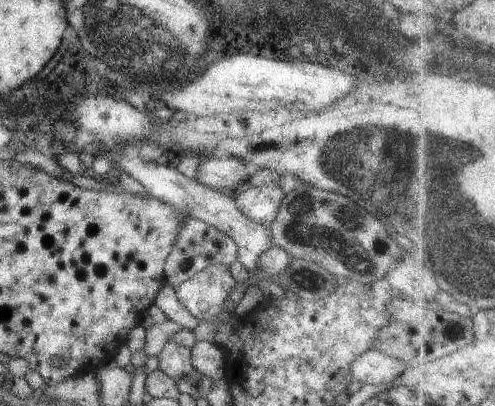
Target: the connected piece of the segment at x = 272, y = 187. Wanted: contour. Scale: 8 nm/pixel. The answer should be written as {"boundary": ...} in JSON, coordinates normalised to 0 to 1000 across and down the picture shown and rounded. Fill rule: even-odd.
{"boundary":[[[537,453],[525,461],[495,466],[481,478],[475,490],[481,517],[511,547],[545,557],[566,517],[566,502],[576,488],[576,478],[558,453]]]}

